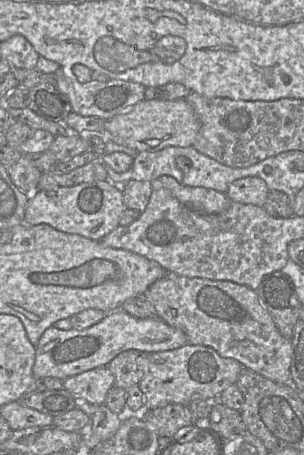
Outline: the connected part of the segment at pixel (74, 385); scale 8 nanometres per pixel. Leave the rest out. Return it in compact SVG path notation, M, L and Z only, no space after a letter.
M101 366L66 378L63 388L74 399L83 398L99 406L105 403L107 393L113 386L113 373L107 366Z

